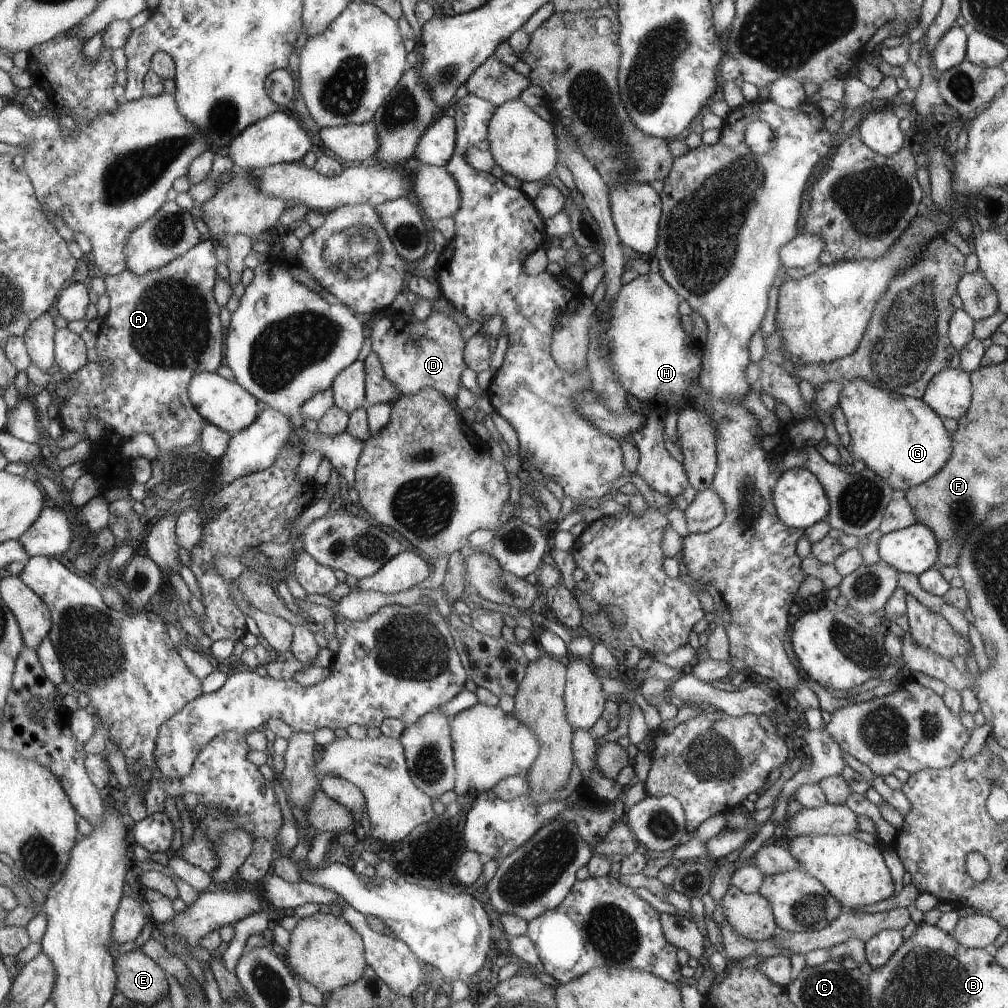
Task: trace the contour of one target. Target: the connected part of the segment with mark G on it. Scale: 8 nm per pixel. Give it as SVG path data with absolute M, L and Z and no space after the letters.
M856 378L854 382L846 382L842 386L843 396L839 402L840 408L847 420L850 433L850 443L846 449L854 460L864 463L866 469L872 470L878 478L888 483L892 490L908 490L918 486L938 474L951 460L954 443L951 441L951 432L946 430L943 417L936 414L923 399L894 394L883 387L872 386L863 378Z

